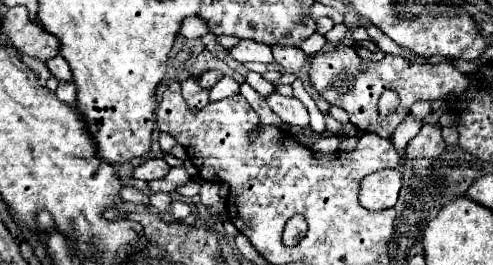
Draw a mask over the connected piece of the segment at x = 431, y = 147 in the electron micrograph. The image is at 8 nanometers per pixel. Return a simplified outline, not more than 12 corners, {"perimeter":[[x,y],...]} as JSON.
{"perimeter":[[420,129],[406,159],[436,157],[446,143],[438,129]]}

